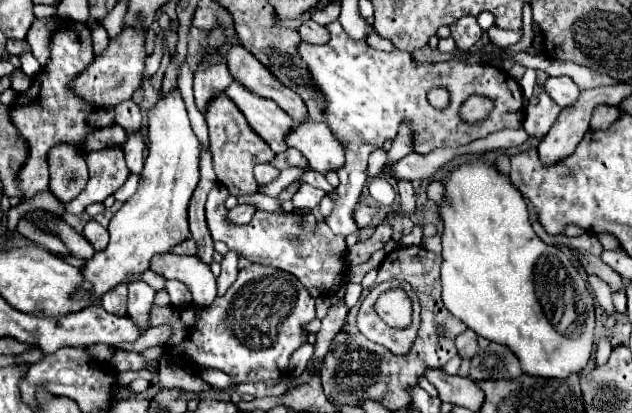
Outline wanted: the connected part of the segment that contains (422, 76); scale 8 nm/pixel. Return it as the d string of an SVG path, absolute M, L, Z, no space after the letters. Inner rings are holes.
M332 22L328 26L332 38L324 46L300 44L300 56L308 64L316 88L326 96L326 124L332 134L340 140L346 150L346 164L338 170L340 186L336 188L336 202L326 218L326 224L334 234L348 236L356 232L352 220L352 208L358 204L358 196L368 182L366 168L368 156L382 148L386 140L398 136L402 122L412 122L414 130L414 152L428 154L436 148L454 148L464 146L480 136L488 136L504 128L522 128L524 122L524 98L518 82L510 78L502 68L492 64L464 64L458 60L440 62L434 66L412 66L408 52L378 52L372 50L364 40L352 40L340 26ZM434 86L444 86L450 92L450 106L446 110L434 110L426 94ZM470 96L484 96L494 102L490 116L478 124L468 124L460 118L460 106Z

